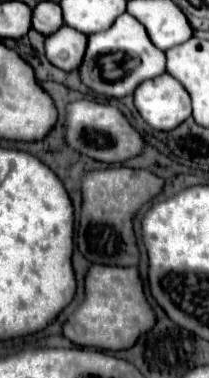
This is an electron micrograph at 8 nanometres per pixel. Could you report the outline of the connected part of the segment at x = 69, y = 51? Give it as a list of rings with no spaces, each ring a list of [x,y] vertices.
[[[64,25],[58,33],[46,37],[46,57],[62,71],[78,71],[78,65],[82,65],[82,57],[86,53],[86,41],[88,35]]]

